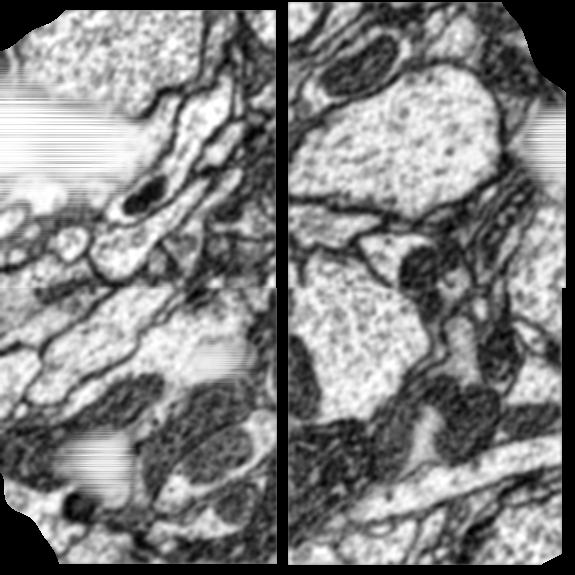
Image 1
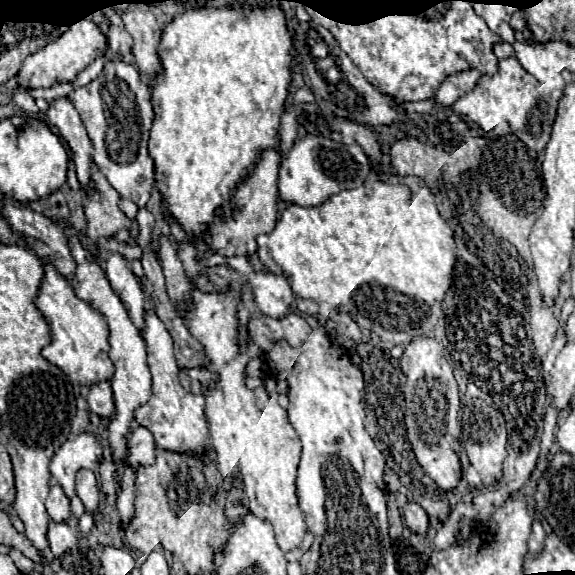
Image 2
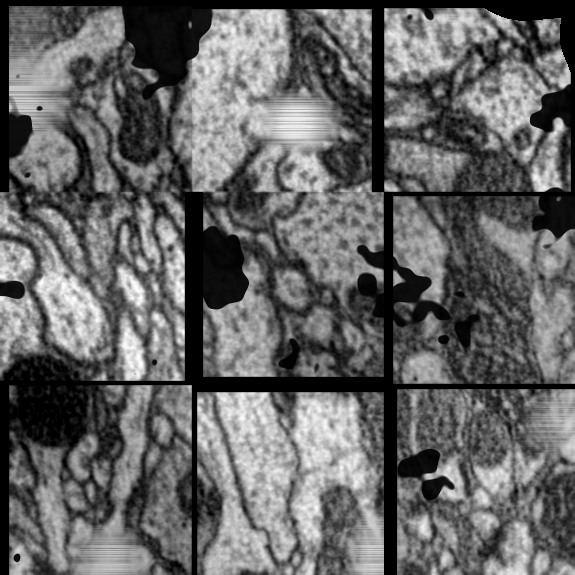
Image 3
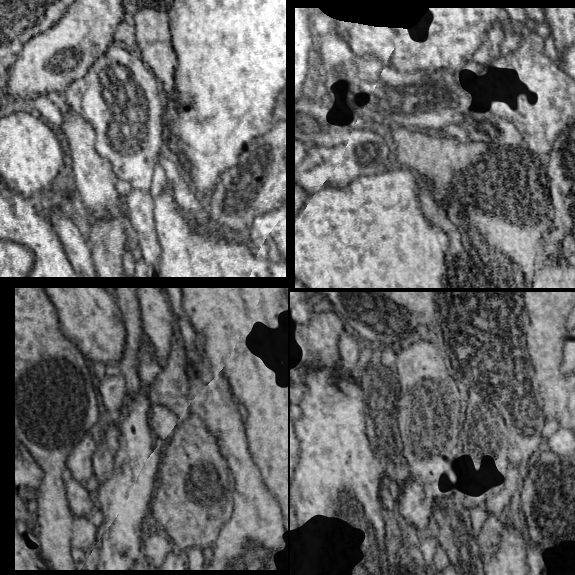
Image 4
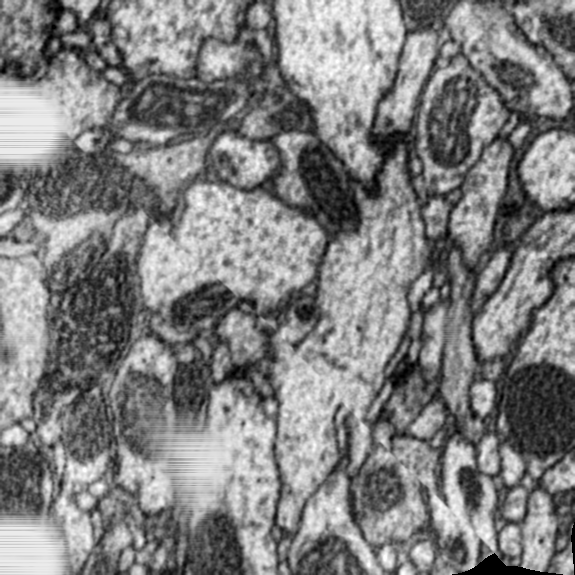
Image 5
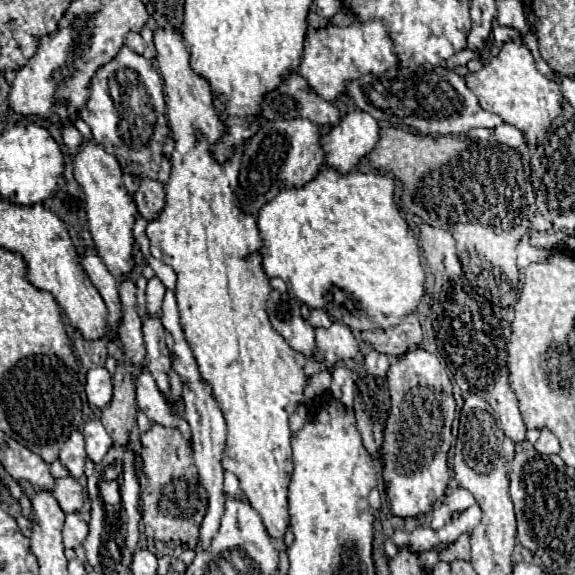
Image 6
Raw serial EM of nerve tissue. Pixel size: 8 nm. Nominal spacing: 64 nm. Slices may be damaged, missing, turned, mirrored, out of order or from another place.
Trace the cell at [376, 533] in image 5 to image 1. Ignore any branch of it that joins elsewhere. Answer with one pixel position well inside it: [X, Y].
[28, 293]

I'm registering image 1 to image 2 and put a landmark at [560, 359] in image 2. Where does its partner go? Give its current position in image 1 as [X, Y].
[325, 549]

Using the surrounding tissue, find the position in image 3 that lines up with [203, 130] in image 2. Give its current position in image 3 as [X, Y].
[200, 129]

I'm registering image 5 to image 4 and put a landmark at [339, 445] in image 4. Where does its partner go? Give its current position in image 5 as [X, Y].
[232, 439]

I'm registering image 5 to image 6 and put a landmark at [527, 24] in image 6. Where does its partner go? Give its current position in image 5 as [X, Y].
[57, 34]

